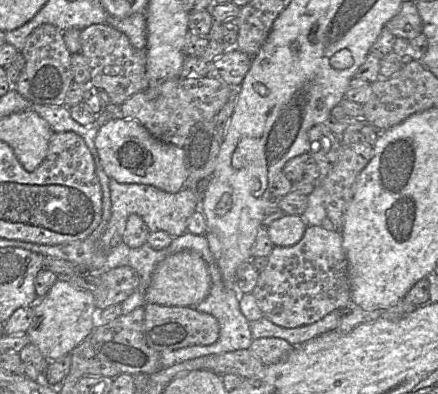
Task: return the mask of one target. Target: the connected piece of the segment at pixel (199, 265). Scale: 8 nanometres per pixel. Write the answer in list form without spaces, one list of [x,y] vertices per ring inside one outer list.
[[[185,250],[170,255],[156,266],[144,298],[146,303],[163,306],[195,307],[209,295],[210,288],[211,277],[207,263],[198,252]]]

